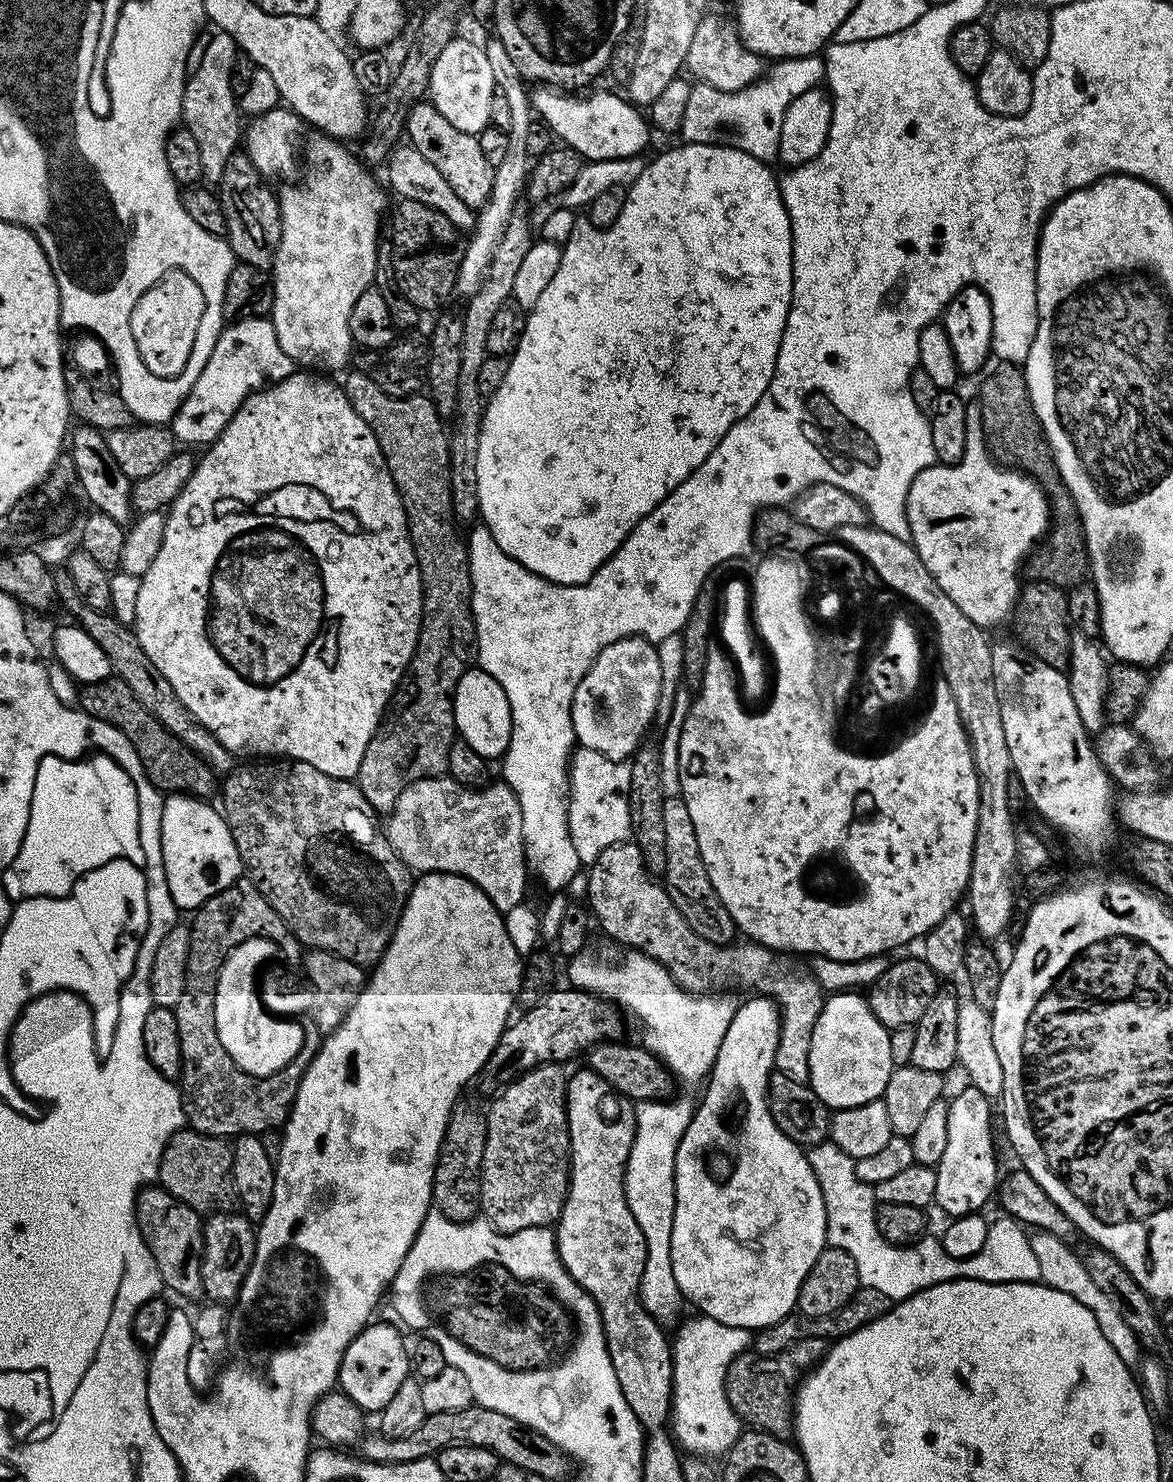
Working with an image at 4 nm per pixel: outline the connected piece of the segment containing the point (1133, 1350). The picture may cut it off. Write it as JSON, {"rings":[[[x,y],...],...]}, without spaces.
{"rings":[[[1033,1231],[1030,1239],[1034,1250],[1034,1259],[1038,1261],[1040,1280],[1045,1286],[1054,1290],[1062,1290],[1062,1294],[1070,1294],[1070,1298],[1074,1298],[1074,1302],[1082,1302],[1082,1306],[1086,1306],[1086,1310],[1090,1310],[1090,1314],[1094,1314],[1094,1322],[1098,1322],[1098,1330],[1102,1330],[1106,1342],[1110,1342],[1110,1346],[1114,1346],[1114,1350],[1118,1350],[1118,1358],[1122,1358],[1122,1362],[1126,1362],[1130,1366],[1139,1365],[1142,1359],[1142,1345],[1139,1338],[1134,1334],[1134,1330],[1130,1330],[1130,1326],[1126,1326],[1126,1318],[1122,1318],[1122,1314],[1118,1314],[1118,1306],[1114,1306],[1114,1302],[1110,1302],[1109,1296],[1102,1291],[1102,1286],[1098,1286],[1090,1278],[1090,1273],[1087,1272],[1084,1265],[1083,1255],[1079,1251],[1076,1253],[1069,1241],[1058,1238],[1049,1232]]]}

